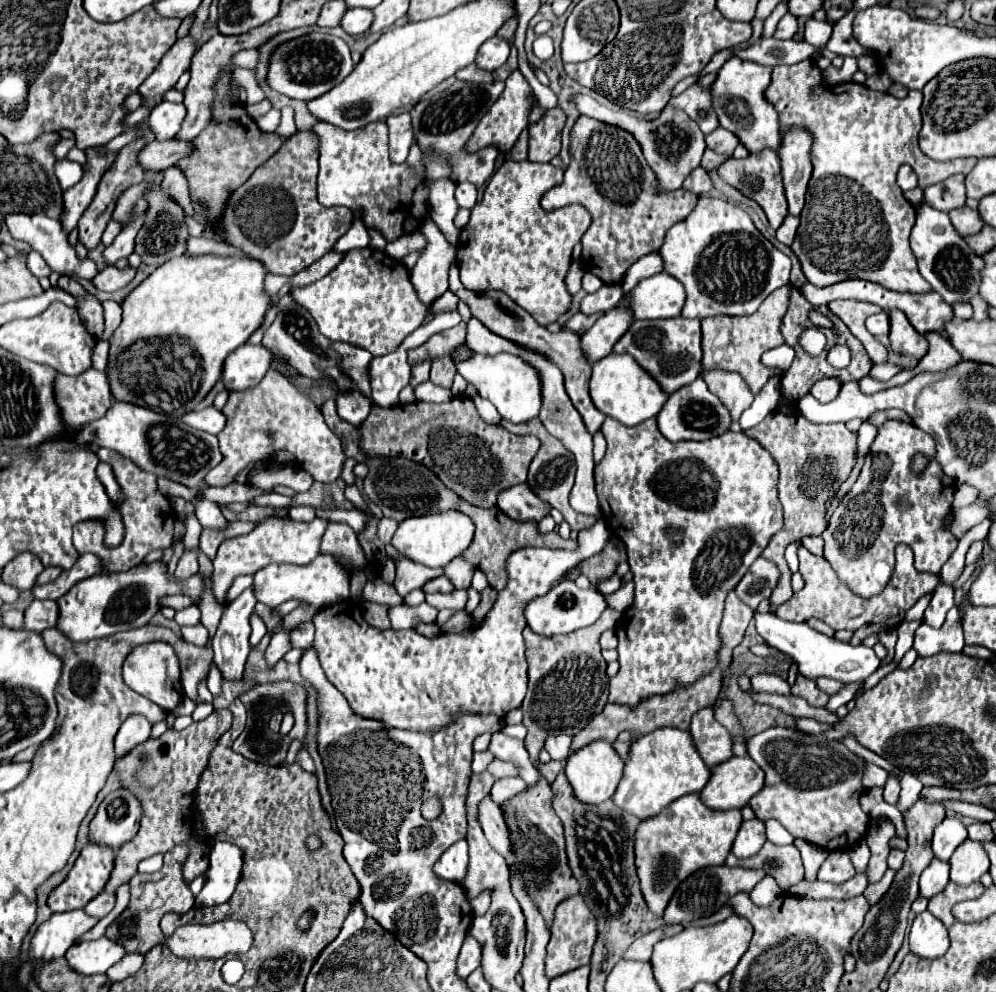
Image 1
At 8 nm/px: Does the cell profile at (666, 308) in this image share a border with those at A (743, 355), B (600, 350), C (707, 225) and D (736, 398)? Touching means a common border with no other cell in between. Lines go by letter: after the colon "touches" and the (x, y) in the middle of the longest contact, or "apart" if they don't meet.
A: apart
B: touches (628, 312)
C: touches (681, 283)
D: apart

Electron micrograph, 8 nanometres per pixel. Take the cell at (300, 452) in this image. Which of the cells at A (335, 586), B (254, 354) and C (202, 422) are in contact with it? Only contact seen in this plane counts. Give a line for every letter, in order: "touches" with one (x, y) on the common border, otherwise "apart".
A: apart
B: touches (253, 386)
C: touches (225, 421)

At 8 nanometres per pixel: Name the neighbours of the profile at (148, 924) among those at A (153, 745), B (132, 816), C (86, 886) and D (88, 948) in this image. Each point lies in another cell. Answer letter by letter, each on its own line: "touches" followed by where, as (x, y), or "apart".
A: touches (183, 860)
B: apart
C: apart
D: touches (116, 943)

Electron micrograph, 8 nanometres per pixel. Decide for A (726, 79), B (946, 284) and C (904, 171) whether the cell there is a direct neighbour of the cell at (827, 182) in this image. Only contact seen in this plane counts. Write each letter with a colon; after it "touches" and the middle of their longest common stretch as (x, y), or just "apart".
A: touches (771, 103)
B: touches (915, 256)
C: touches (897, 172)

